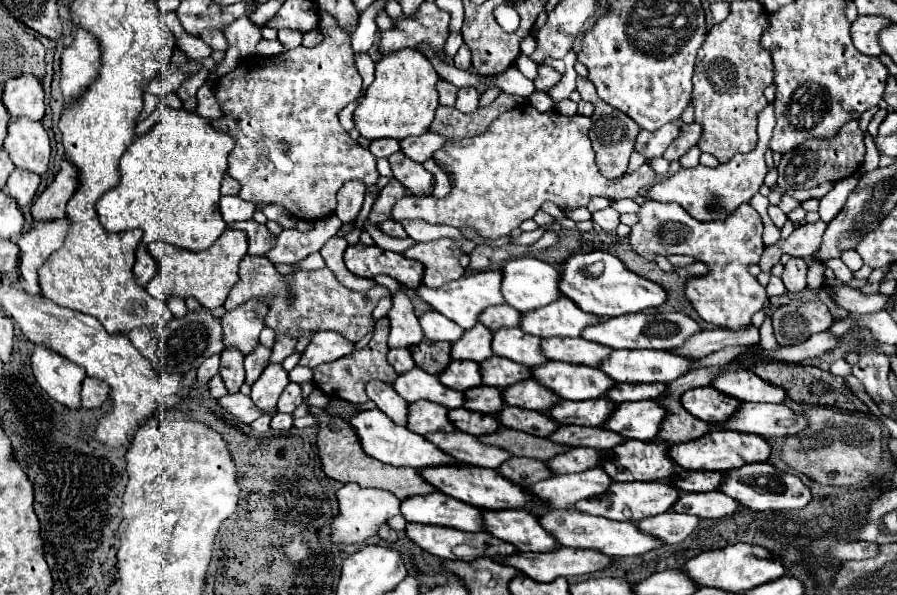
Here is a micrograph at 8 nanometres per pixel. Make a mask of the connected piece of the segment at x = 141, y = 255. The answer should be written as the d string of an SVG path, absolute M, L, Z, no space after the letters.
M140 243L136 249L136 283L140 287L146 287L146 283L152 279L154 271L156 271L156 259L150 255L148 247L144 243Z

